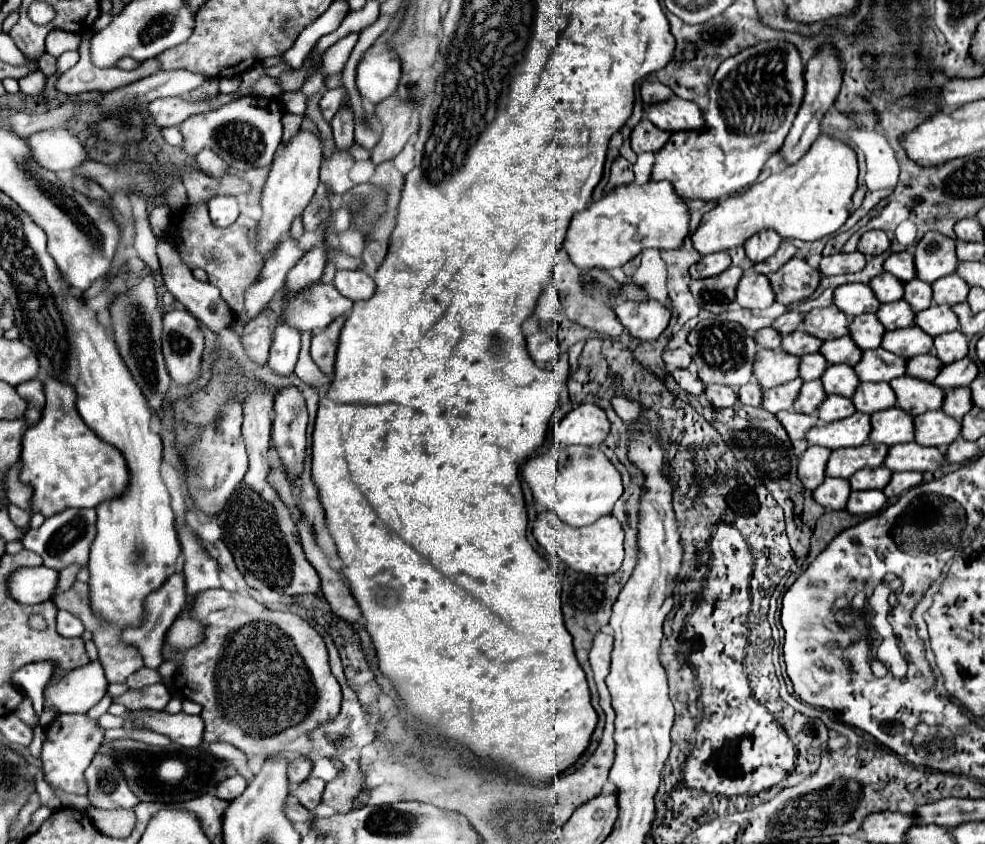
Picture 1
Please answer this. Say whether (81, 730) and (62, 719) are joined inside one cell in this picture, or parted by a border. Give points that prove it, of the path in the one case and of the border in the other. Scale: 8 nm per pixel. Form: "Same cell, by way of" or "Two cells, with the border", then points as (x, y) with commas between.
Same cell, by way of (72, 726)

